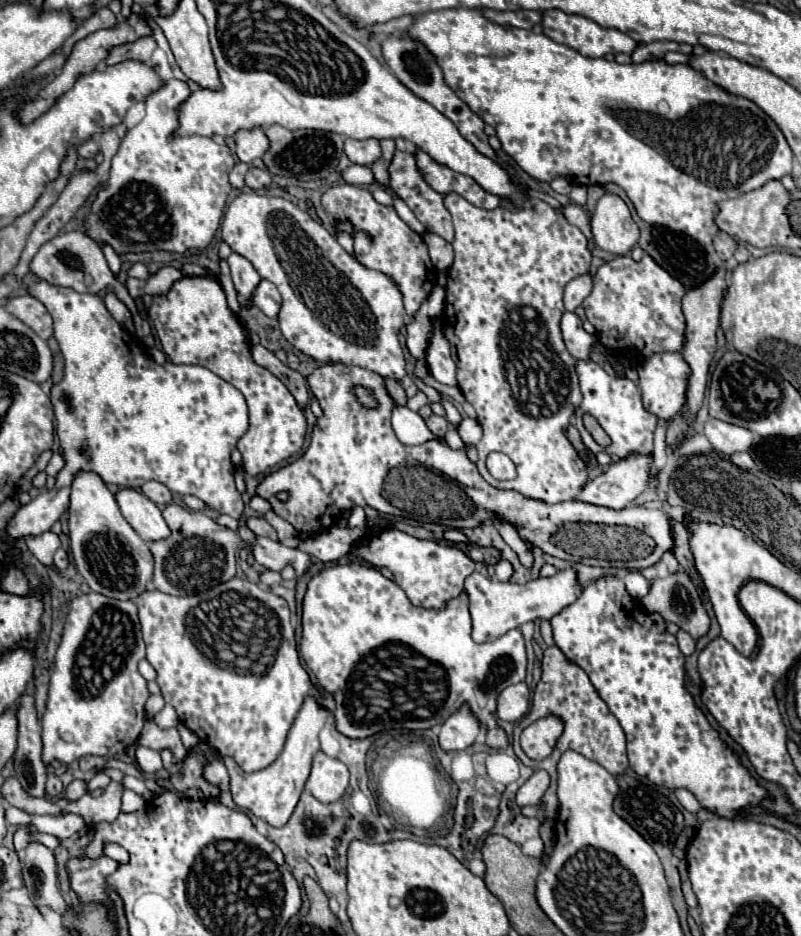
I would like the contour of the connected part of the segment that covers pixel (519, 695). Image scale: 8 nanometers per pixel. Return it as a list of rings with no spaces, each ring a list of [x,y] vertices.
[[[525,683],[509,685],[497,703],[497,717],[501,721],[519,721],[529,709],[529,689]]]

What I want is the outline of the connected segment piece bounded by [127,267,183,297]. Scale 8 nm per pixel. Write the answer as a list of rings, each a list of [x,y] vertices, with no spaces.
[[[163,267],[159,269],[155,275],[151,275],[149,279],[140,280],[137,278],[128,277],[127,289],[133,297],[143,297],[143,295],[165,295],[171,285],[175,281],[179,281],[183,275],[181,271],[173,269],[173,267]]]

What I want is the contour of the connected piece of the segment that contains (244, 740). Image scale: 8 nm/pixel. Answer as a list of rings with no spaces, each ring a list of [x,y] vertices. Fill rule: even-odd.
[[[231,579],[227,583],[221,583],[205,593],[199,593],[199,595],[189,595],[189,597],[173,597],[173,595],[167,595],[167,593],[161,593],[157,589],[147,589],[145,593],[141,593],[137,599],[135,599],[135,605],[139,609],[139,621],[141,621],[141,633],[143,633],[143,641],[147,645],[147,661],[153,665],[153,669],[157,671],[157,685],[161,689],[161,695],[165,699],[165,703],[169,703],[181,723],[193,731],[203,743],[207,743],[209,747],[213,747],[221,757],[227,757],[231,755],[235,759],[235,763],[251,773],[251,771],[261,771],[265,767],[269,767],[273,763],[273,759],[277,759],[277,755],[281,753],[283,745],[285,745],[285,739],[287,739],[287,733],[293,725],[293,719],[295,715],[299,713],[305,697],[309,695],[309,689],[311,689],[311,679],[307,675],[307,671],[301,667],[299,663],[299,655],[297,655],[297,649],[295,649],[295,631],[291,627],[291,613],[289,613],[289,607],[287,607],[287,601],[283,597],[277,597],[273,595],[269,589],[261,587],[261,585],[255,585],[247,579]]]

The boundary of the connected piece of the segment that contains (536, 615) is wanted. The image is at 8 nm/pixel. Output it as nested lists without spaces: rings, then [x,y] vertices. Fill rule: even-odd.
[[[573,569],[559,571],[557,575],[553,575],[549,579],[539,577],[535,581],[525,583],[525,585],[515,585],[509,581],[501,583],[497,579],[487,579],[485,575],[475,571],[465,579],[465,591],[467,591],[469,601],[471,601],[469,611],[473,617],[473,639],[483,643],[483,641],[497,639],[503,633],[507,633],[509,629],[515,629],[527,621],[551,619],[563,607],[567,607],[569,603],[573,603],[577,599],[579,585],[575,581]]]

